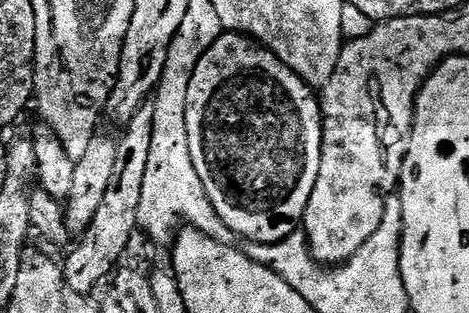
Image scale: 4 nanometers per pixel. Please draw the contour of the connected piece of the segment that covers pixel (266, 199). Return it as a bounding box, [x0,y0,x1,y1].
[185,31,323,245]

